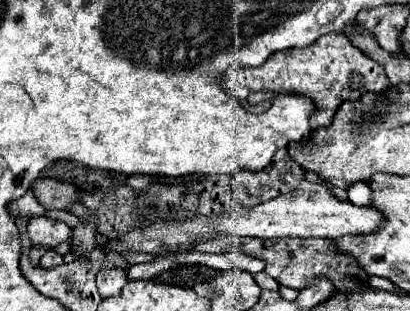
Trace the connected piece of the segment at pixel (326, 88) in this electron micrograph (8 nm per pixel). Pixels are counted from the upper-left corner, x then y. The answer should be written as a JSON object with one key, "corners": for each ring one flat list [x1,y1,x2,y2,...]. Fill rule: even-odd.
{"corners":[[343,33,323,35,317,43,305,49,285,49,273,53,261,67,227,67,219,79,221,87,227,89,233,97,239,99,243,107,247,107,249,93,265,91,265,93,297,93,313,99,315,111,309,117,313,129,329,127,333,123,333,115,343,101,357,101,365,93,383,93,391,83,383,71,383,67,363,55]]}

